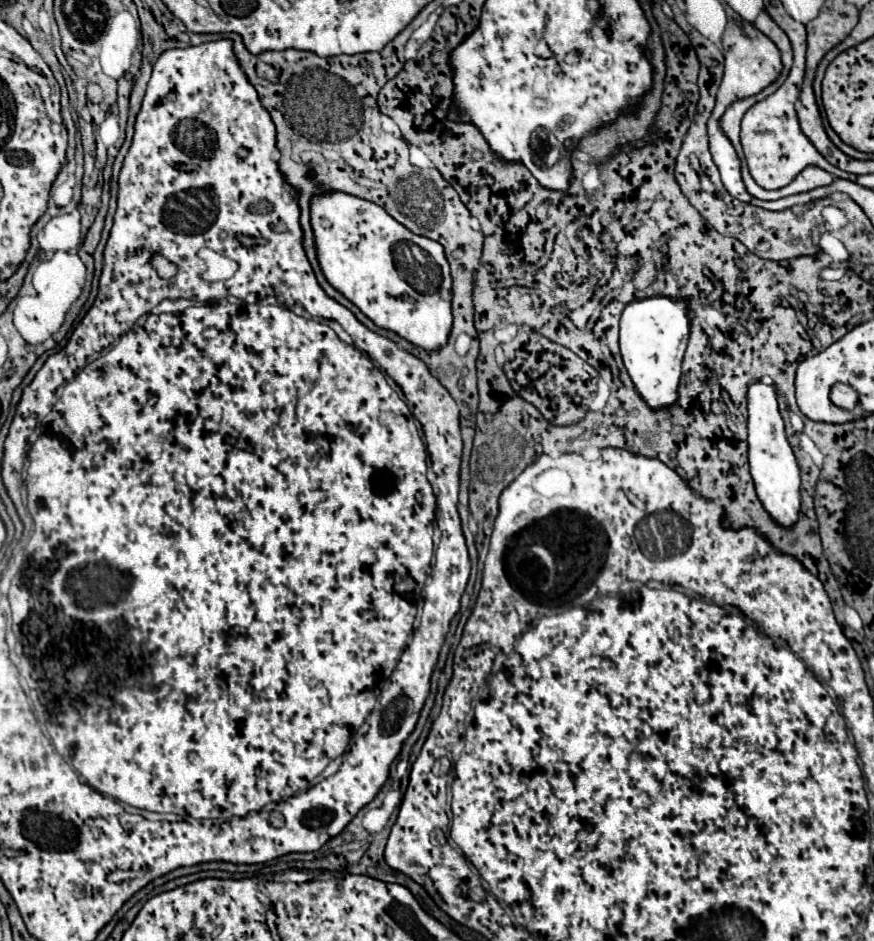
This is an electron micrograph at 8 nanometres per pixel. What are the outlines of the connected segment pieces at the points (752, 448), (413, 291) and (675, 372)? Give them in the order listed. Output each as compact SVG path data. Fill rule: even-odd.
M754 382L748 388L748 454L750 474L764 510L782 528L792 528L800 512L800 466L784 432L776 390L764 382Z
M322 192L312 196L310 224L314 228L316 256L330 286L356 304L376 326L392 330L426 350L436 350L446 344L452 328L452 278L444 248L438 242L410 232L380 206L346 192Z
M654 296L634 300L626 306L620 320L620 352L624 366L640 398L652 408L670 410L678 402L680 366L688 344L688 310L684 302Z

